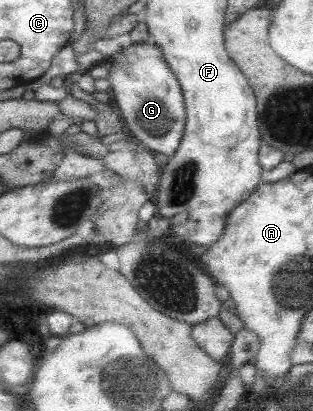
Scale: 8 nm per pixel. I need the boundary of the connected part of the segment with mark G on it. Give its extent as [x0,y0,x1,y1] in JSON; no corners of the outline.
[104,42,185,158]

